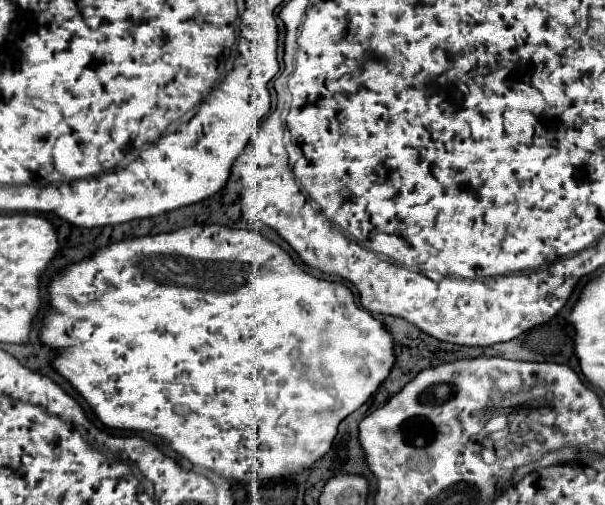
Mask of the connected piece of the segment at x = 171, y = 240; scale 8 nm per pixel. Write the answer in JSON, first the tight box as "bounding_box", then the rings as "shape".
{"bounding_box":[40,226,392,482],"shape":[[[188,226],[168,234],[114,242],[114,252],[96,252],[96,256],[88,260],[66,266],[52,278],[48,294],[50,308],[46,310],[40,338],[58,352],[52,366],[84,396],[104,426],[132,432],[148,430],[166,440],[172,450],[186,456],[192,464],[240,482],[250,482],[254,476],[262,480],[288,476],[312,466],[330,450],[338,434],[338,424],[376,392],[392,366],[392,340],[388,340],[388,332],[380,328],[380,322],[372,318],[370,312],[352,302],[352,292],[342,282],[328,282],[306,274],[278,244],[250,230]]]}

